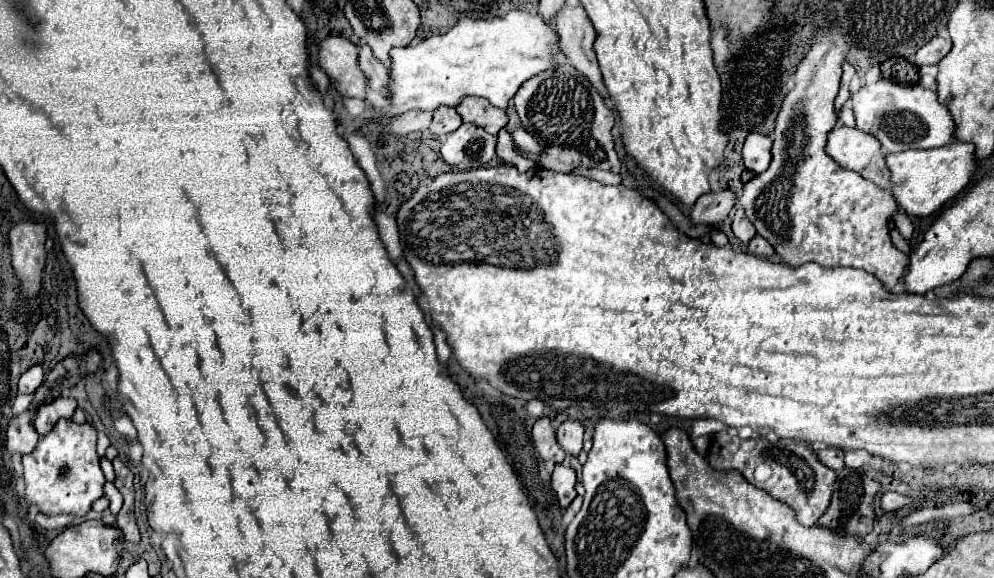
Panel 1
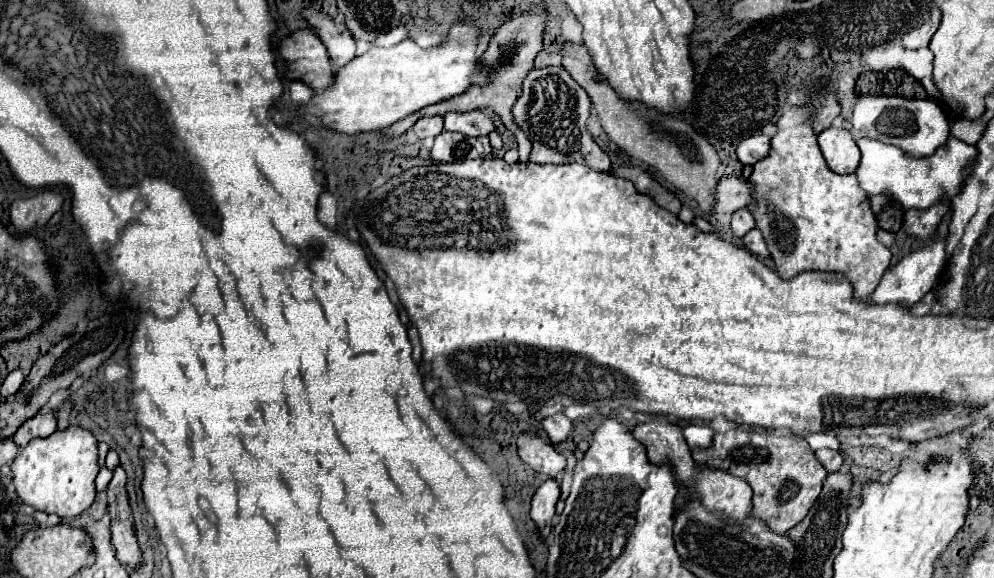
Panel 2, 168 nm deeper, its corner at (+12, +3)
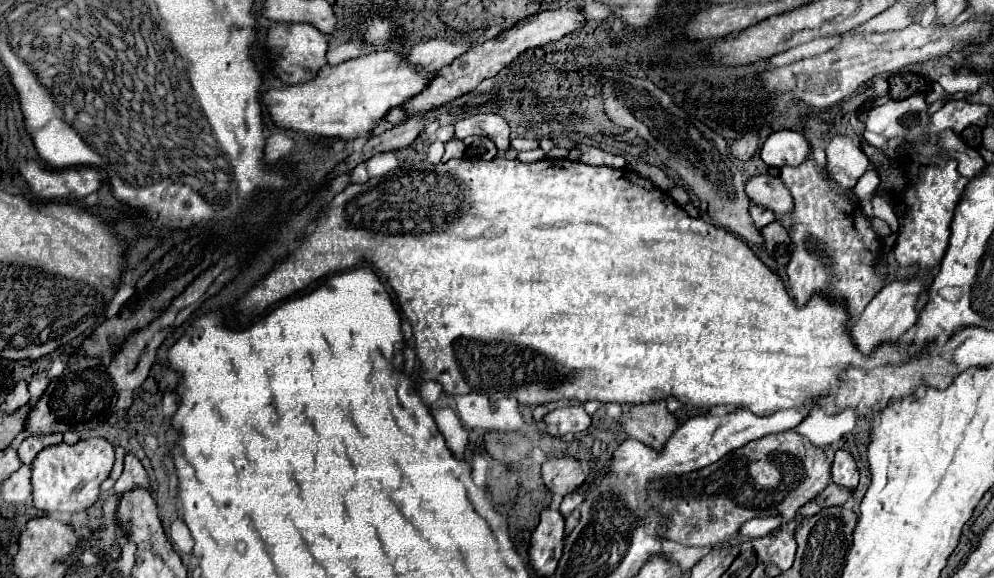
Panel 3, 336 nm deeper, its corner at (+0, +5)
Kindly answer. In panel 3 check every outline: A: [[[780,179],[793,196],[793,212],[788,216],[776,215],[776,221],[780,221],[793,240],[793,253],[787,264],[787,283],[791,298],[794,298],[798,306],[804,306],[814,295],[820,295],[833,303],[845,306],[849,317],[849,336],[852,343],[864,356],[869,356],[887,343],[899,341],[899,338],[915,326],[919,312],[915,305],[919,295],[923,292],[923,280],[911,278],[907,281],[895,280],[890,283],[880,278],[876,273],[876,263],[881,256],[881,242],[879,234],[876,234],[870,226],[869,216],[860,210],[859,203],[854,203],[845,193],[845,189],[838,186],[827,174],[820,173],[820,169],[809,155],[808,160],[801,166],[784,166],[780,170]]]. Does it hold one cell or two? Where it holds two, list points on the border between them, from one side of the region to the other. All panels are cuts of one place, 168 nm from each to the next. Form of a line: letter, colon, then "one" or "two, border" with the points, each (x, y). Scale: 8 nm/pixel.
A: two, border (886, 282), (859, 315), (850, 322)

